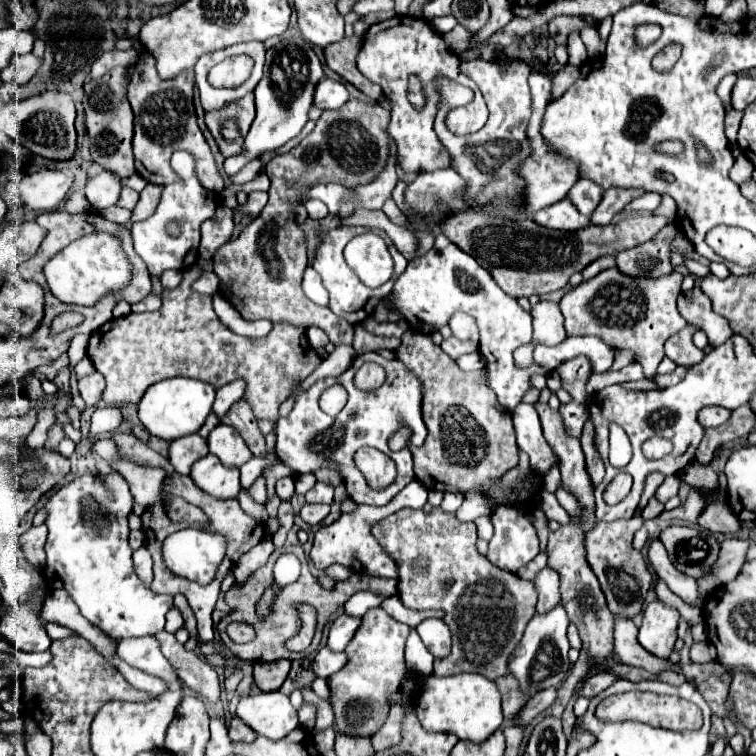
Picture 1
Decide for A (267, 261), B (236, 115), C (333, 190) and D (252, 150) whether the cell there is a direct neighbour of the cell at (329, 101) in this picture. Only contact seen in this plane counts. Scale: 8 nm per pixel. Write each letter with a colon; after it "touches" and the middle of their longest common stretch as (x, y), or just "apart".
A: touches (338, 107)
B: apart
C: apart
D: touches (314, 88)

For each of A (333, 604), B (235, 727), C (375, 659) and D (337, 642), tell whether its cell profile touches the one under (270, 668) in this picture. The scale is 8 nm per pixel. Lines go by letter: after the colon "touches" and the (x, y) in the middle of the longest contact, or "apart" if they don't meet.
A: touches (273, 661)
B: apart
C: apart
D: apart

